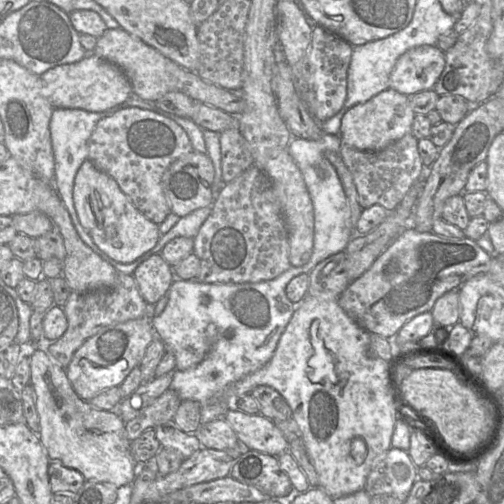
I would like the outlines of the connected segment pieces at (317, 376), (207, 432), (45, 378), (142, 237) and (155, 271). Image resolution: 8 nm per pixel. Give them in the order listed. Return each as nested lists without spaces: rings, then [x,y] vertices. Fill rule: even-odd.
[[[315,320],[310,327],[310,340],[314,348],[314,354],[308,360],[308,377],[313,383],[329,381],[336,384],[339,379],[335,373],[334,359],[325,349],[323,341],[318,338],[318,327],[319,320]]]
[[[224,418],[201,424],[194,434],[204,448],[226,450],[241,446],[236,433]]]
[[[36,346],[35,350],[32,352],[30,357],[30,368],[31,368],[31,385],[34,387],[34,390],[37,395],[37,412],[39,415],[39,424],[40,432],[39,438],[41,443],[46,449],[47,455],[51,461],[60,461],[65,467],[75,469],[79,471],[85,480],[97,481],[106,484],[113,485],[115,487],[120,487],[126,484],[131,484],[137,475],[137,471],[141,465],[145,463],[135,462],[131,452],[130,452],[130,443],[129,439],[126,436],[125,422],[120,417],[117,410],[100,410],[92,406],[89,401],[81,399],[77,393],[74,391],[67,375],[66,370],[62,368],[58,363],[56,363],[47,353],[45,346]]]
[[[89,159],[80,166],[74,181],[73,201],[81,225],[90,234],[95,244],[113,260],[132,263],[151,250],[159,241],[159,225],[148,219],[121,190],[114,178],[98,169]]]
[[[160,253],[142,262],[132,274],[146,303],[156,304],[176,279],[173,267]]]

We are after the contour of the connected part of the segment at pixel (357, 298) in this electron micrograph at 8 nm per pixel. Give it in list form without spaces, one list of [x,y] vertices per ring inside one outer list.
[[[407,227],[378,256],[371,267],[340,294],[337,301],[340,307],[363,329],[384,338],[393,338],[407,321],[432,310],[435,302],[445,293],[460,288],[469,278],[486,274],[491,265],[492,256],[481,249],[476,241],[469,238],[446,238],[430,232],[419,232]]]

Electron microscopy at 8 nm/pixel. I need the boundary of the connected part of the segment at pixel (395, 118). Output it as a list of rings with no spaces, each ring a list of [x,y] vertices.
[[[388,88],[365,103],[354,105],[347,110],[342,117],[340,126],[342,144],[360,151],[377,152],[383,150],[406,134],[411,134],[415,115],[409,97]]]

